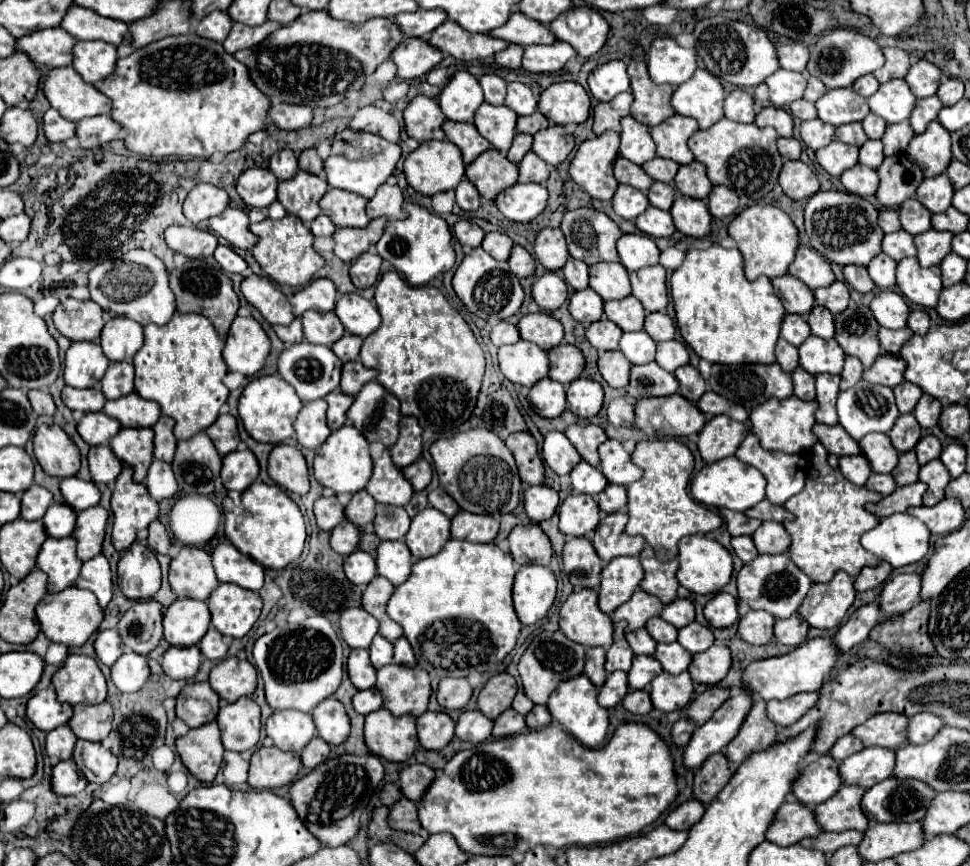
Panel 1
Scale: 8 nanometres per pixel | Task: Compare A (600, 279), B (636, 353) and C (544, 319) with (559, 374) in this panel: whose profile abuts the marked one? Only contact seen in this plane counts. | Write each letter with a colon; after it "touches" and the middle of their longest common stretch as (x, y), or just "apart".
A: apart
B: apart
C: touches (554, 346)

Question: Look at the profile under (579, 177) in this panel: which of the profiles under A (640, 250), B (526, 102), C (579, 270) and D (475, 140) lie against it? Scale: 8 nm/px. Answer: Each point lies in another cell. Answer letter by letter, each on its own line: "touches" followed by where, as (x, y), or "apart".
A: apart
B: apart
C: apart
D: apart

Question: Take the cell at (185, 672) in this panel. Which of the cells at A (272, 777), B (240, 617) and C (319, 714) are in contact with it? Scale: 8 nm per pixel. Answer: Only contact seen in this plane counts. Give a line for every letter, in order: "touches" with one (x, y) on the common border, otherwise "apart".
A: apart
B: apart
C: apart

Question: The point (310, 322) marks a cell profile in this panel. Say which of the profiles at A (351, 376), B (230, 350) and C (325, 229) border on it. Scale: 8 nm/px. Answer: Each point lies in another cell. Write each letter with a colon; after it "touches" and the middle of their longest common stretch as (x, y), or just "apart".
A: apart
B: apart
C: apart

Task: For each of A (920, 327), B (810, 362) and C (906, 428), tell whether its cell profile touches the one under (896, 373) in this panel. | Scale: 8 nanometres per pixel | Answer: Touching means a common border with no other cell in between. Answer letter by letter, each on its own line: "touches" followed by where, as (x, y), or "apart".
A: apart
B: apart
C: apart

